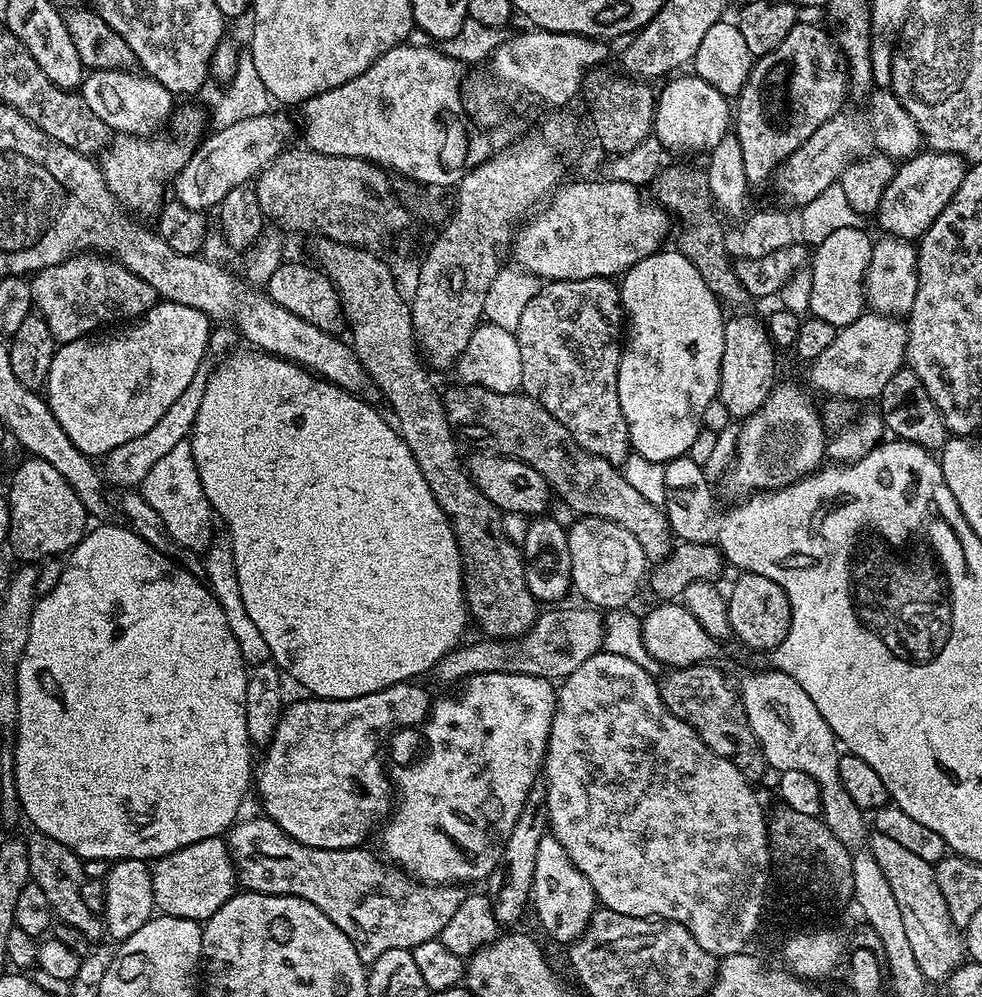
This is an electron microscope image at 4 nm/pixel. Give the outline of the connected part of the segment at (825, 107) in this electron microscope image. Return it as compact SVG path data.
M797 22L794 30L790 30L790 34L786 34L786 38L782 41L782 46L778 46L778 50L774 50L770 54L759 57L753 63L749 72L749 77L741 86L739 95L734 100L734 135L738 140L738 146L742 146L742 166L746 170L746 178L749 185L756 186L759 180L764 180L775 173L776 167L786 158L790 158L790 154L794 154L794 150L798 150L806 142L806 138L810 138L810 134L814 134L814 130L818 130L818 126L822 126L822 122L826 122L831 116L837 115L841 111L840 108L844 104L844 95L849 95L848 74L846 71L846 61L833 37L827 31L823 32L819 23L808 24Z

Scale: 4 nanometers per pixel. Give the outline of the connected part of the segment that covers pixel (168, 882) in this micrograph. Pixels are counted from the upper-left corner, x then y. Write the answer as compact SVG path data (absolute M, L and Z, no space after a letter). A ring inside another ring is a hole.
M221 837L194 842L182 850L174 850L151 865L154 904L163 915L203 922L236 895L238 881L227 843Z

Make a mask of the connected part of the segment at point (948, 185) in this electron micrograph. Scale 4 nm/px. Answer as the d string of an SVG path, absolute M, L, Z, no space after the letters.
M921 150L908 157L897 167L894 178L890 178L890 186L882 193L882 202L874 214L874 220L880 223L879 231L903 240L919 241L938 214L946 210L950 198L954 198L965 171L964 159L949 152Z

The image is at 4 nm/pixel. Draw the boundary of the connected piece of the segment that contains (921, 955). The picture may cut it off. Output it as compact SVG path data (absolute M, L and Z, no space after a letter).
M878 831L869 835L866 850L874 856L874 862L886 876L886 882L890 882L890 891L902 913L906 939L910 942L910 950L914 950L914 962L918 962L925 981L947 981L952 971L965 963L966 945L961 929L953 924L952 916L948 913L946 898L942 898L942 890L936 881L934 865Z

